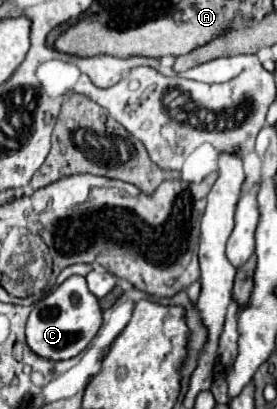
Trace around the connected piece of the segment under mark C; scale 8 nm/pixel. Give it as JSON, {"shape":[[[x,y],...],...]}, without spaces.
{"shape":[[[71,275],[57,289],[47,293],[33,305],[33,311],[27,321],[27,345],[39,357],[61,361],[79,355],[91,339],[97,335],[103,323],[103,311],[99,299],[89,291],[85,277]]]}

